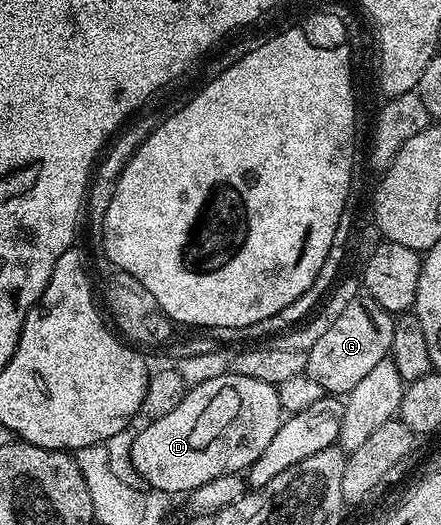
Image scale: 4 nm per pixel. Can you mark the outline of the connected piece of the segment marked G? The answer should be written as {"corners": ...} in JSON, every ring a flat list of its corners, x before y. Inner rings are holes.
{"corners":[[360,295,360,300,347,300,345,310,337,314,333,326,317,338,317,343,308,350,306,375,321,386,327,394,346,394,377,366,377,362,388,359,393,342,393,326,395,316,386,312,376,300,370,296]]}

